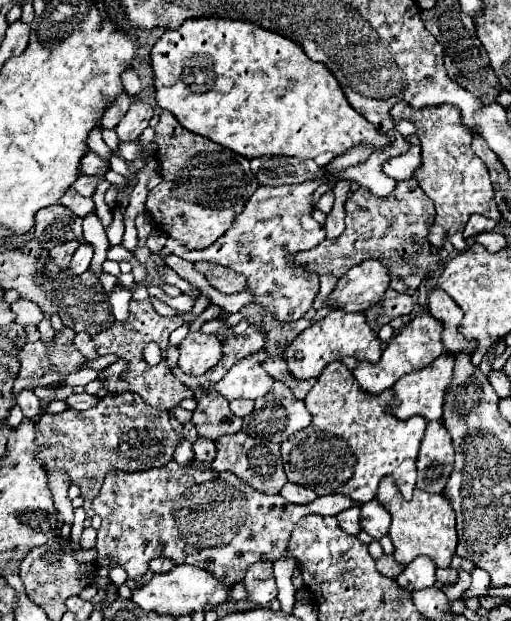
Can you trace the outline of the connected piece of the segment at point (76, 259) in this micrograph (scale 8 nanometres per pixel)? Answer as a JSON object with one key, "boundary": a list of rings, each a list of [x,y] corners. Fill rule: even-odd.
{"boundary":[[[80,245],[78,251],[74,253],[72,261],[70,261],[70,267],[68,267],[70,275],[82,275],[88,269],[88,265],[90,265],[92,253],[94,253],[92,245]]]}

